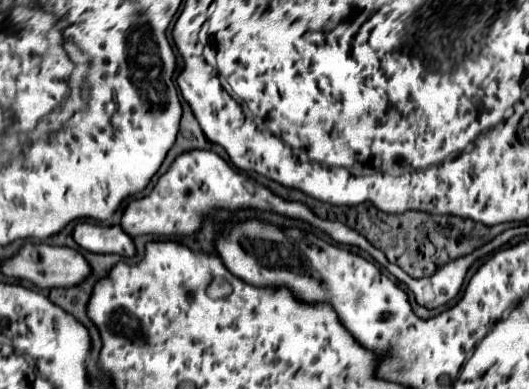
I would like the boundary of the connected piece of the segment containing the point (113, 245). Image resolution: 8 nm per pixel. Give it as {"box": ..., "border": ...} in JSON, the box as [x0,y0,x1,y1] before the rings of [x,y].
{"box":[74,223,134,257],"border":[[[78,223],[74,229],[76,243],[92,253],[118,253],[122,257],[134,257],[134,239],[120,225],[92,225]]]}

